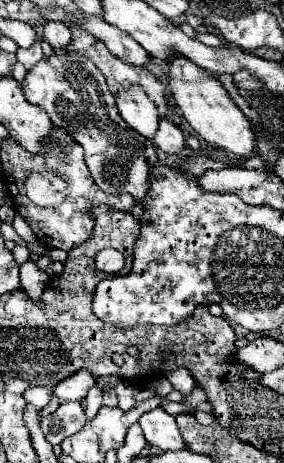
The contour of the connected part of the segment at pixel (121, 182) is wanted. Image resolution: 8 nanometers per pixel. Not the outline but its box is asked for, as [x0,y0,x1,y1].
[24,49,158,203]

